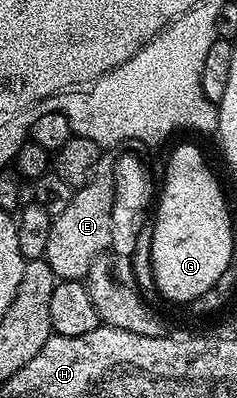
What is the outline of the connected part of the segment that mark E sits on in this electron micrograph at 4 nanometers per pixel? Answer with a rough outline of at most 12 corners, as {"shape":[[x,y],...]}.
{"shape":[[115,159],[53,215],[45,260],[85,279],[111,249]]}

